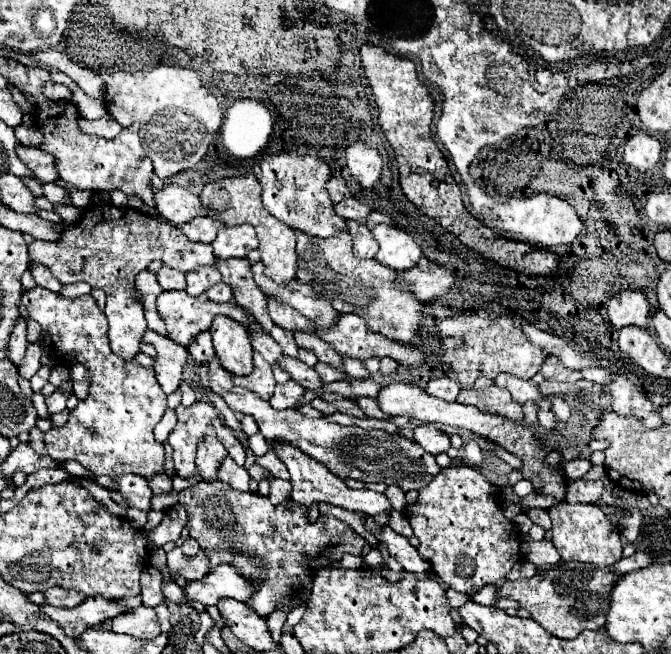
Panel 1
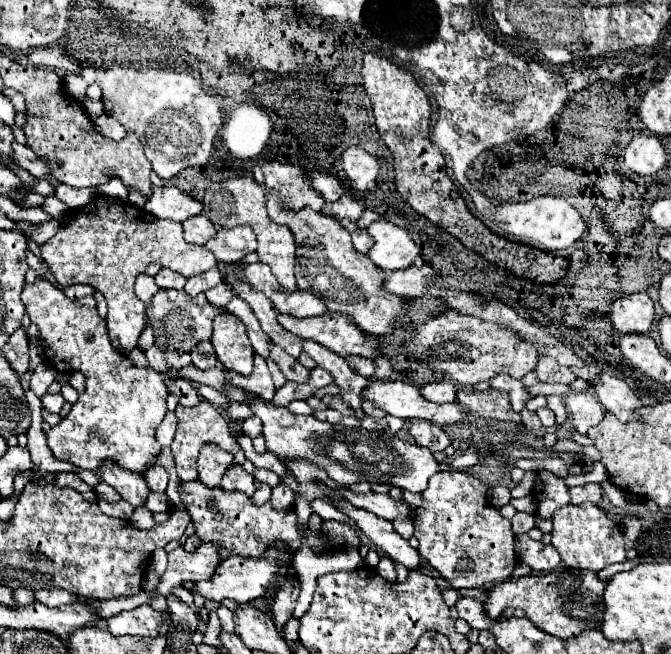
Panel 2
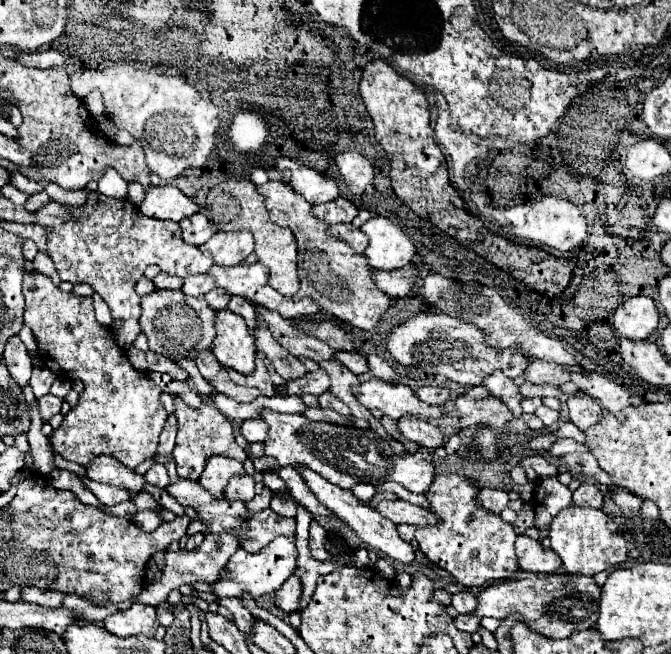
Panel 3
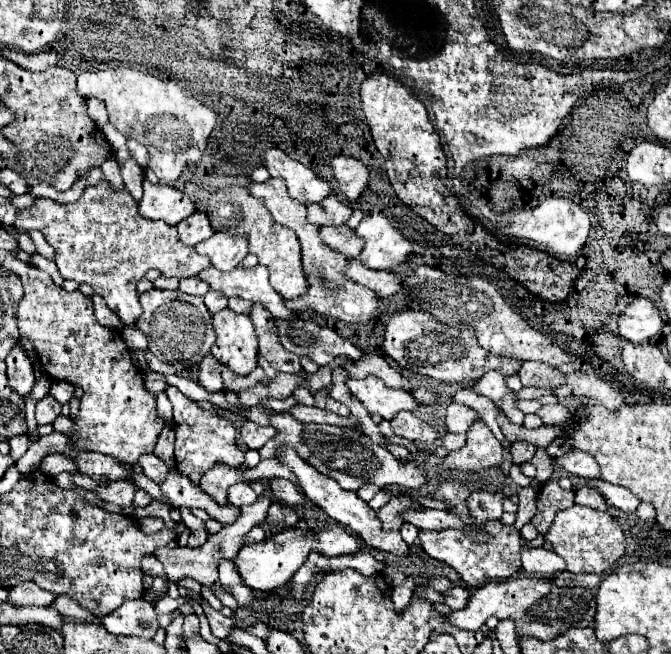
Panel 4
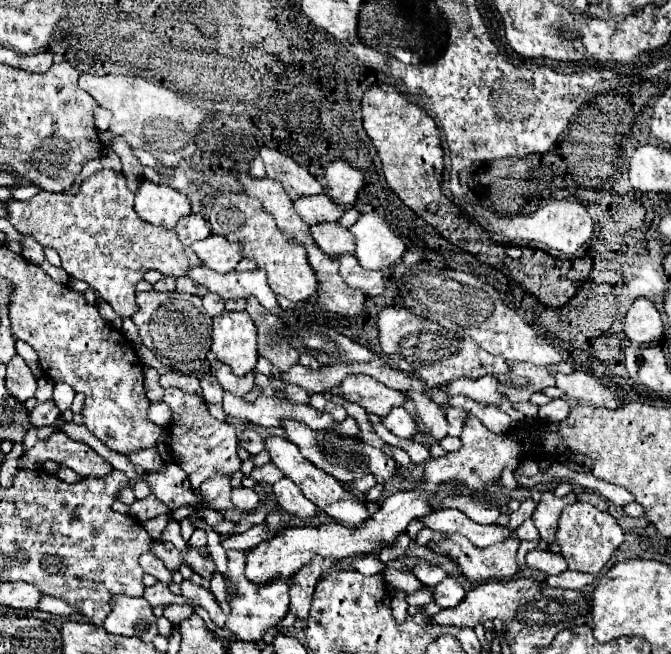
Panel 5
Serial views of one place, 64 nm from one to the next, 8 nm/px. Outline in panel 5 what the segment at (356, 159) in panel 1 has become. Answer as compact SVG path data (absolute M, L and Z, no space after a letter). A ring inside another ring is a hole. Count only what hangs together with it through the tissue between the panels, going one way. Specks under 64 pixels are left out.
M334 160L326 168L326 176L322 178L324 194L330 196L336 204L354 204L358 190L364 186L364 172L350 166L344 160Z

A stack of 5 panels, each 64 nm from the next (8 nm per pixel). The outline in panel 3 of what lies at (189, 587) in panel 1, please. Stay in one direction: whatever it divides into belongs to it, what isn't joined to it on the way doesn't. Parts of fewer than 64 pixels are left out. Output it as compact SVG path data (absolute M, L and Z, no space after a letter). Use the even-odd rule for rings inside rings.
M286 536L274 538L258 554L250 554L250 552L240 548L240 550L236 550L236 554L230 556L228 564L224 566L224 570L228 574L220 576L216 580L216 584L210 586L210 590L218 598L224 598L224 596L228 596L228 598L242 598L244 594L250 594L252 598L258 598L258 596L264 596L264 594L272 594L288 580L288 576L294 574L294 570L296 570L296 556L298 556L298 550L294 546L294 540L286 538Z

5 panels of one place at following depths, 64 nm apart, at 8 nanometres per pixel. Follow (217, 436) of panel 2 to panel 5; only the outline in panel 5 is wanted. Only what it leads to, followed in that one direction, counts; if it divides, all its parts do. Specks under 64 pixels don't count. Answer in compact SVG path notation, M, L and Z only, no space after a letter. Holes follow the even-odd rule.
M166 388L164 402L172 408L172 422L168 424L168 434L172 436L172 444L170 444L172 458L188 474L188 480L194 490L198 490L200 484L214 474L232 476L234 472L240 470L242 460L238 458L236 452L238 434L232 424L212 418L202 398L184 394L178 388Z

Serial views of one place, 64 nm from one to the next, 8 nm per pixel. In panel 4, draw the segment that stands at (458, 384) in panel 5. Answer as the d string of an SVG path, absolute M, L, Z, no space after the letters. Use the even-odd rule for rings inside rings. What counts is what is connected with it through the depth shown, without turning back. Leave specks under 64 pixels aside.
M488 372L476 384L466 386L466 388L472 388L474 392L490 398L496 406L510 410L512 422L522 424L524 414L516 408L516 398L512 396L512 390L506 386L506 380L504 380L504 376L500 372Z

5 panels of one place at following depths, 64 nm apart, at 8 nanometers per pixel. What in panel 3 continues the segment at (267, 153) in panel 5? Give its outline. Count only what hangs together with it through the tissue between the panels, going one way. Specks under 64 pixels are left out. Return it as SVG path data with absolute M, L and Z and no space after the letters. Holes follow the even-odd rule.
M280 158L276 162L276 168L290 172L292 190L296 194L304 196L310 204L328 202L328 200L334 200L340 196L340 188L334 178L326 178L320 172L316 172L308 166L300 166L298 162L294 162L290 158Z

